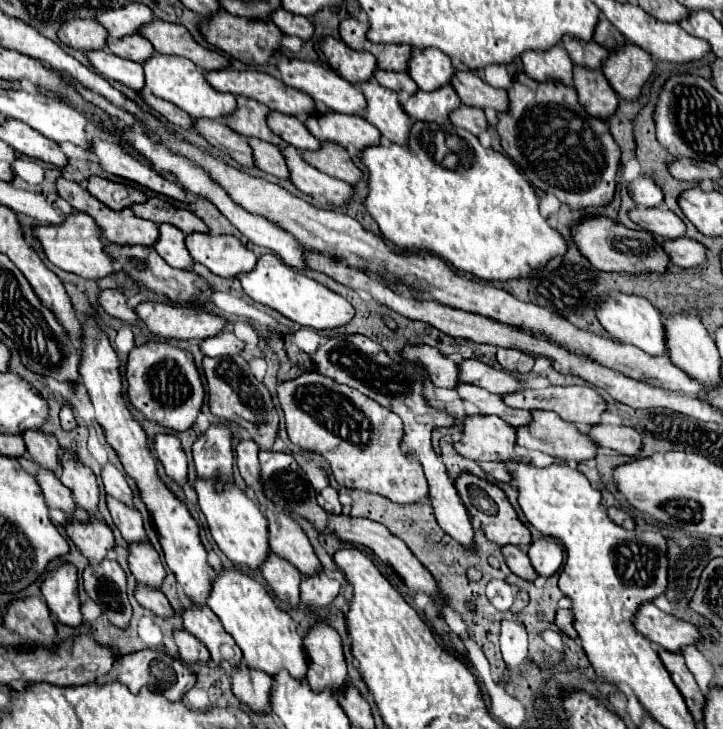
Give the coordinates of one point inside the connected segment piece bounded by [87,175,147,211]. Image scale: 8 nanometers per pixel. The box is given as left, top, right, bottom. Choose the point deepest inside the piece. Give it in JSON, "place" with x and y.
{"place":[117,195]}

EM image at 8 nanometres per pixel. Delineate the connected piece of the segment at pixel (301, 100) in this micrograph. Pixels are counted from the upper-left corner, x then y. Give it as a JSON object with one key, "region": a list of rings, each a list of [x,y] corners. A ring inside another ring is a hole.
{"region":[[[221,69],[221,71],[211,71],[211,73],[205,73],[207,75],[207,81],[217,89],[217,91],[223,91],[223,93],[233,93],[233,95],[241,95],[241,97],[249,97],[249,99],[255,99],[263,105],[267,105],[271,111],[279,111],[279,113],[285,113],[285,115],[293,115],[293,117],[299,117],[299,119],[305,119],[309,115],[313,115],[317,111],[315,107],[315,101],[301,93],[301,91],[295,91],[291,87],[285,87],[283,81],[267,75],[267,73],[261,73],[261,71],[235,71],[235,69]]]}

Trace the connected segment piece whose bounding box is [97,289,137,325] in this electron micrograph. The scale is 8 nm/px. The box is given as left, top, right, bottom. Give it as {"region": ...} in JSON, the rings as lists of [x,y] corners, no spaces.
{"region":[[[105,289],[99,293],[97,297],[99,305],[103,307],[105,313],[109,313],[111,317],[117,317],[117,319],[123,319],[131,325],[137,323],[137,315],[133,315],[133,309],[127,305],[127,299],[121,291],[117,289]]]}

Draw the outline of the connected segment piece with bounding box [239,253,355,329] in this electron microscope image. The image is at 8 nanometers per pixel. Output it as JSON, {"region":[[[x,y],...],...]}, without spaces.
{"region":[[[271,253],[259,257],[255,269],[239,275],[239,281],[241,281],[243,291],[253,301],[279,311],[281,315],[289,317],[291,321],[295,321],[303,327],[335,329],[335,327],[341,327],[347,321],[351,321],[355,315],[353,305],[345,297],[337,295],[335,291],[331,291],[329,287],[321,285],[319,281],[307,277],[305,273],[287,267],[285,263],[281,263],[281,259],[277,259],[277,255],[271,255]]]}

